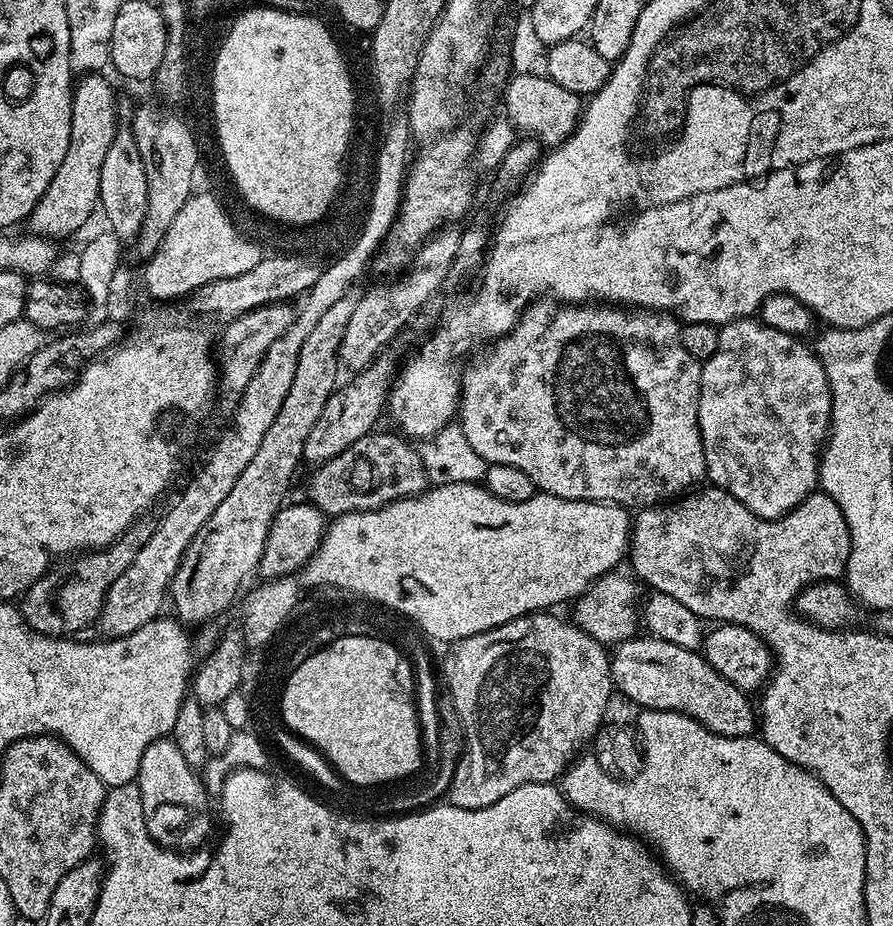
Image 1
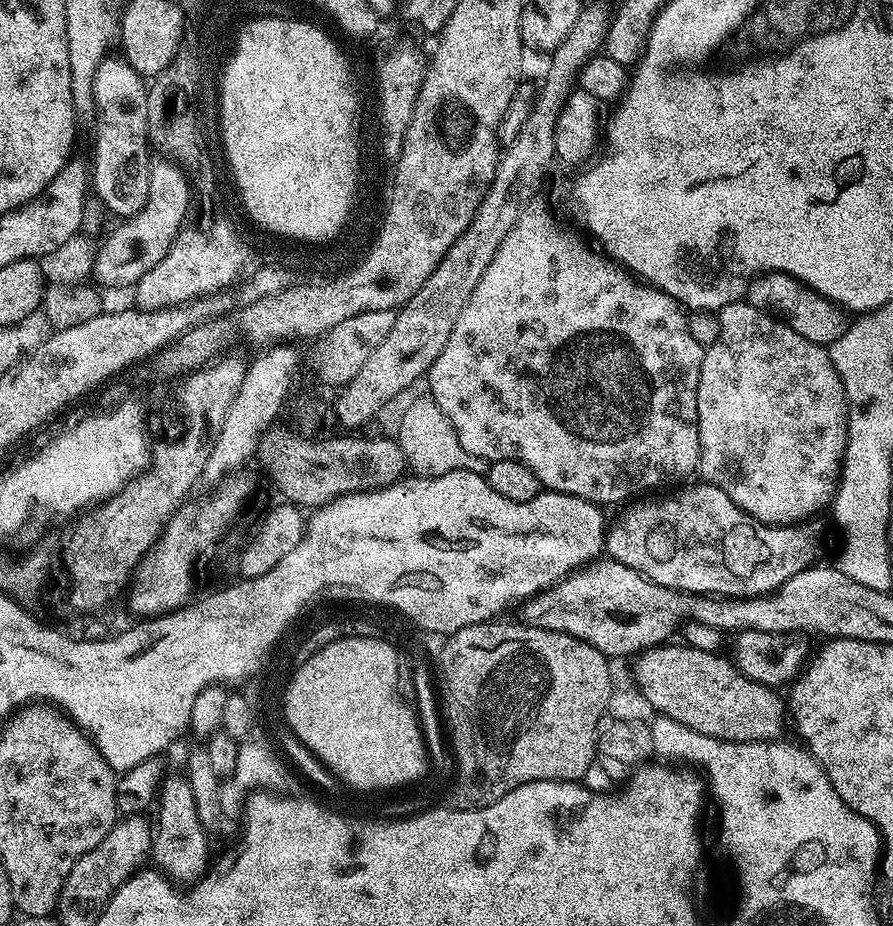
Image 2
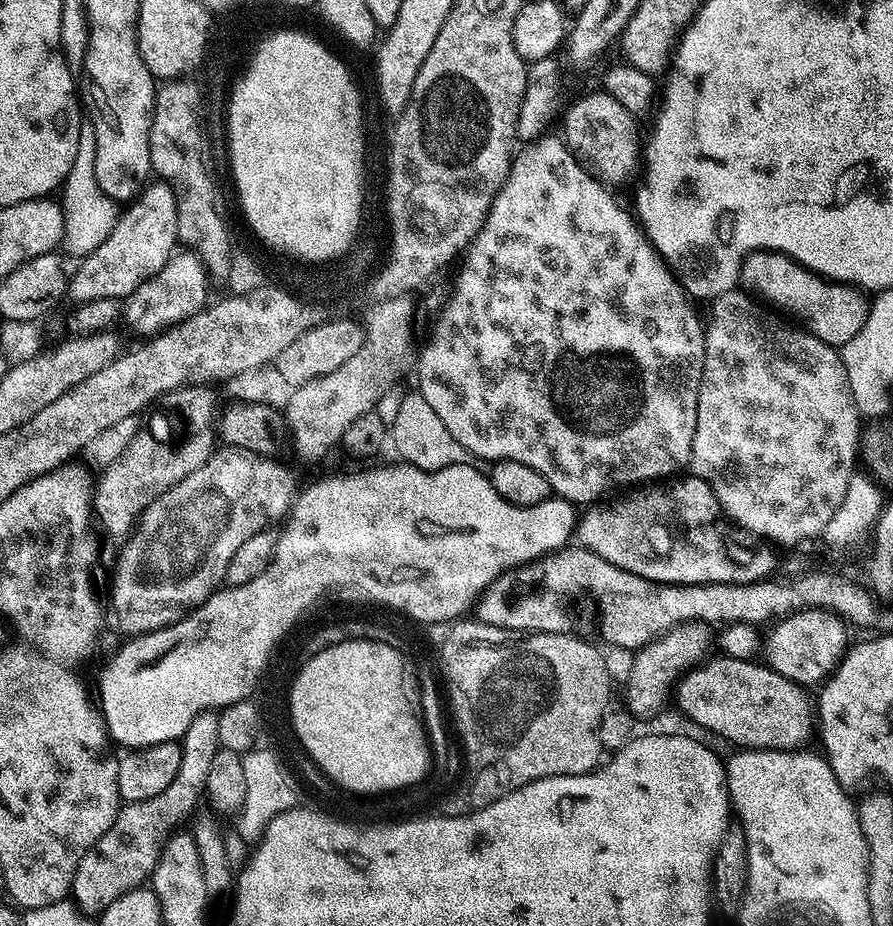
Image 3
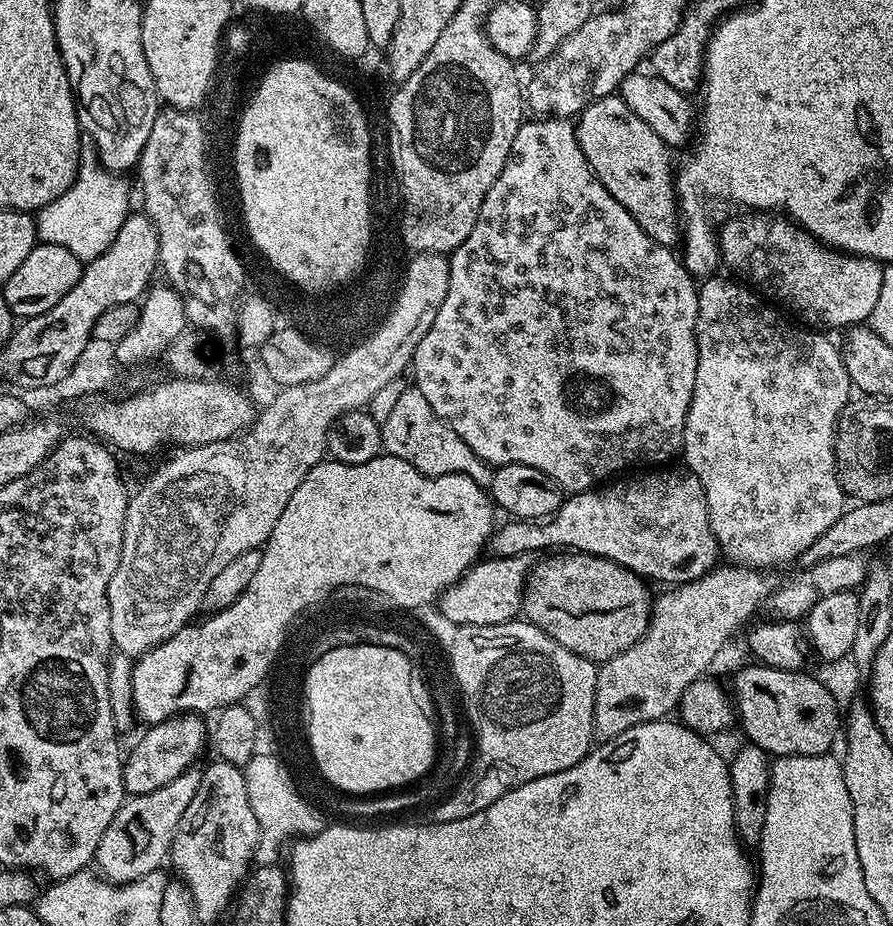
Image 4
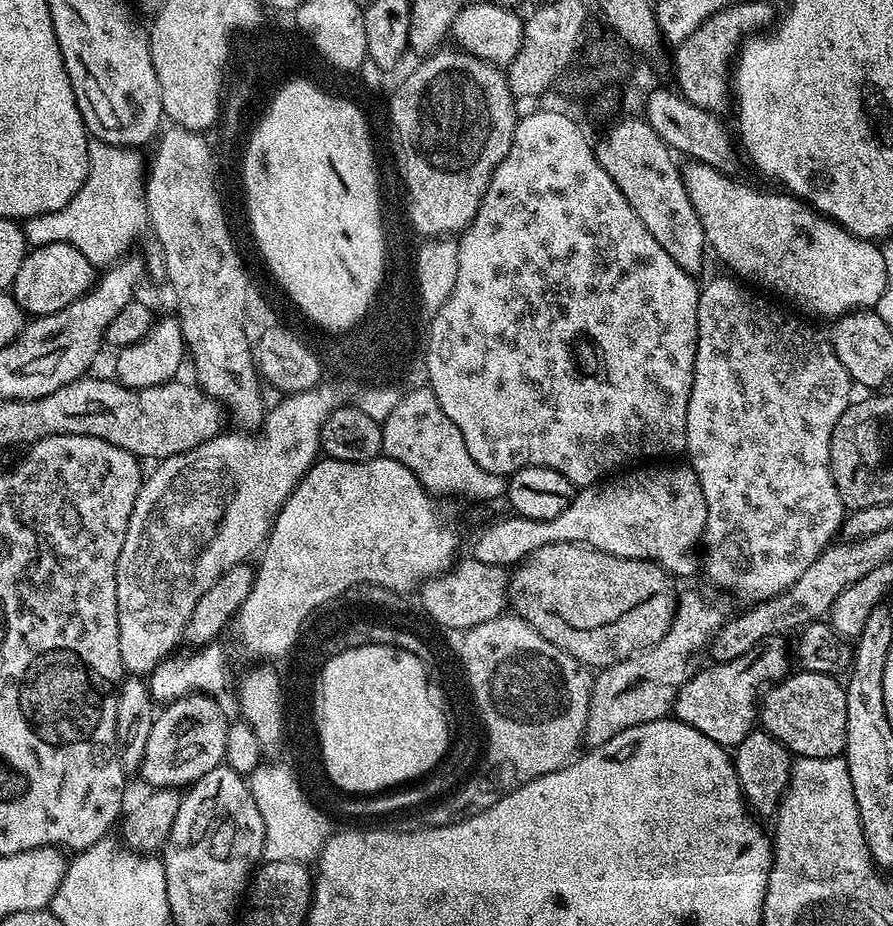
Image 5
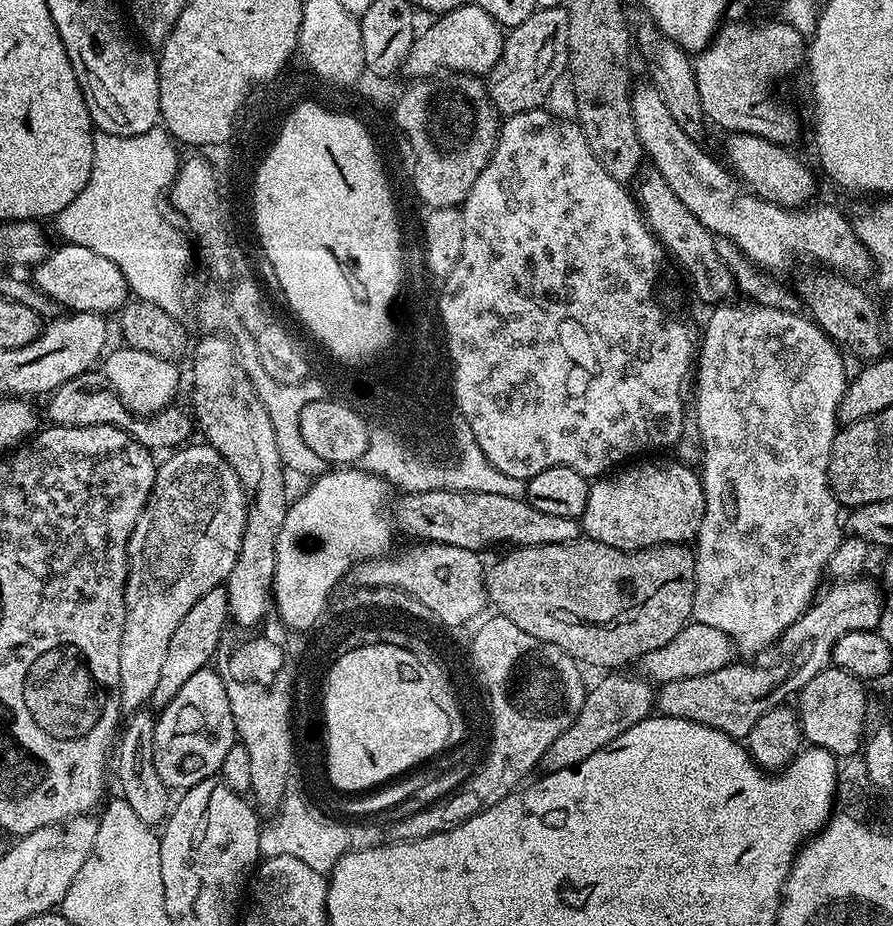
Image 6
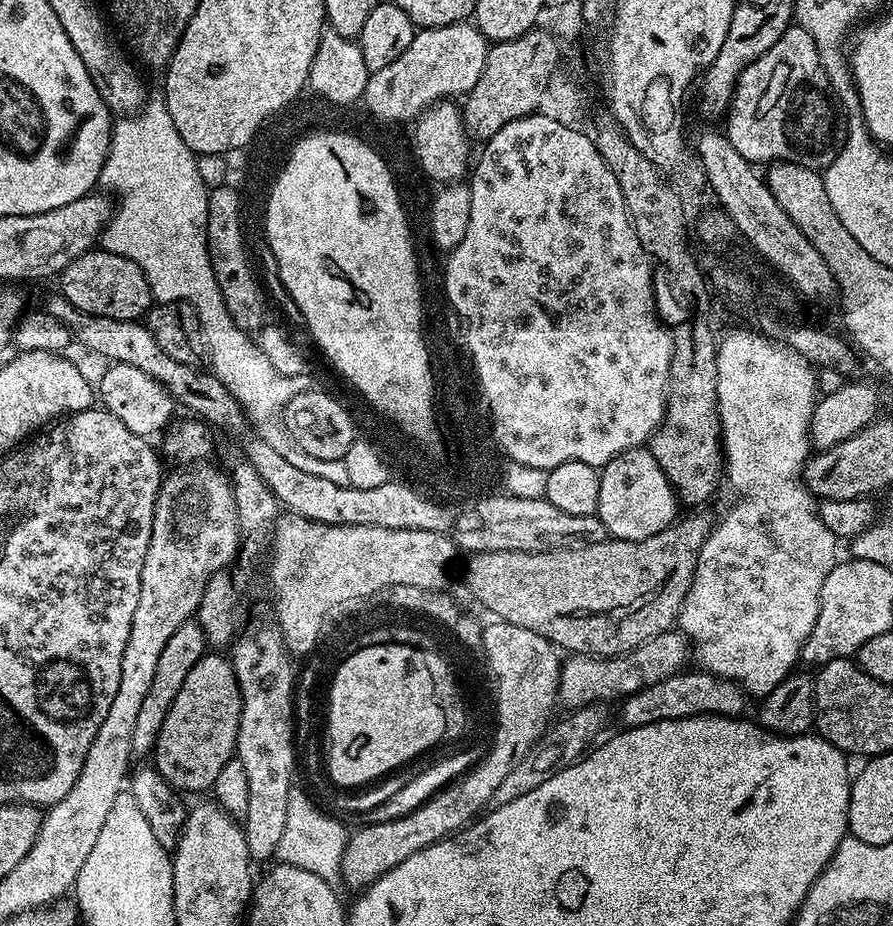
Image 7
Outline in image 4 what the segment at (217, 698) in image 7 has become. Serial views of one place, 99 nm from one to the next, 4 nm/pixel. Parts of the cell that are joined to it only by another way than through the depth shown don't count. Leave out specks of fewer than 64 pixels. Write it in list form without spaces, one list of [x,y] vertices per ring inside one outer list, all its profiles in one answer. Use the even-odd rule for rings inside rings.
[[[186,712],[179,716],[171,716],[160,724],[145,727],[140,741],[132,748],[132,753],[123,757],[124,790],[129,797],[150,794],[150,790],[158,790],[158,786],[166,786],[166,782],[174,782],[182,770],[180,756],[192,756],[196,752],[196,736],[207,737],[209,725],[204,725],[205,717],[195,712]]]

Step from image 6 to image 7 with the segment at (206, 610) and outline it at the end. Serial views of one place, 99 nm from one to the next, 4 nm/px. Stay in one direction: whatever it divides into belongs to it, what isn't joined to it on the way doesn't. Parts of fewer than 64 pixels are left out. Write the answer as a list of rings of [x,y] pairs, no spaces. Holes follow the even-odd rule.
[[[195,619],[187,620],[182,626],[178,626],[178,630],[174,630],[170,642],[166,642],[166,647],[162,649],[162,655],[158,658],[158,666],[154,666],[154,680],[150,682],[150,690],[147,691],[146,698],[143,699],[142,706],[138,709],[138,718],[134,721],[132,750],[137,757],[144,756],[147,752],[149,755],[155,749],[156,740],[166,722],[166,714],[174,698],[178,698],[178,690],[182,690],[182,682],[186,682],[186,674],[194,670],[196,663],[205,654],[204,631],[200,629]]]

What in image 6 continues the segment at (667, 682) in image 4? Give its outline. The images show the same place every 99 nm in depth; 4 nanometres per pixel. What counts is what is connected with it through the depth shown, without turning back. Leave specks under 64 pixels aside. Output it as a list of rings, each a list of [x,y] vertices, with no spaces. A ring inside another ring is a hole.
[[[604,674],[596,685],[589,687],[584,693],[582,710],[578,710],[578,718],[554,742],[550,750],[542,754],[539,767],[545,773],[557,772],[572,768],[578,762],[590,758],[598,750],[602,750],[618,734],[626,734],[630,726],[638,726],[647,716],[654,712],[654,688],[649,681],[639,674],[620,676],[624,674]]]

